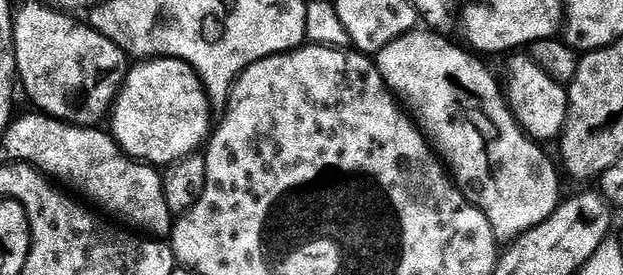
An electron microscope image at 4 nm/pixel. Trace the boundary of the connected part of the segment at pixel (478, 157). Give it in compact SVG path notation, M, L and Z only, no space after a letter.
M429 28L410 30L399 36L399 40L387 44L387 48L376 54L375 61L383 80L411 111L413 121L431 143L457 187L481 209L483 216L487 216L498 243L512 244L531 228L546 222L561 205L563 193L561 178L557 175L558 163L553 163L541 151L544 149L527 137L520 122L513 117L502 83L493 79L492 72L480 62L482 59L468 49L460 50L445 38L448 37L444 33Z

